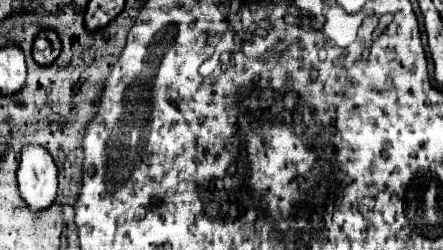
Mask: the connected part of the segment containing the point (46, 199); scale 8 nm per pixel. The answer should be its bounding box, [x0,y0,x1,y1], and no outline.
[17,146,57,212]

